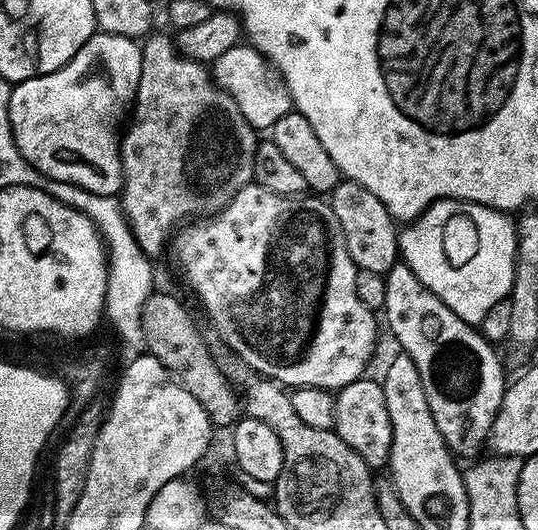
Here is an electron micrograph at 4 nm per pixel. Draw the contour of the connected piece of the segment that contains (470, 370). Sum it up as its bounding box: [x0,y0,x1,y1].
[383,263,507,454]

